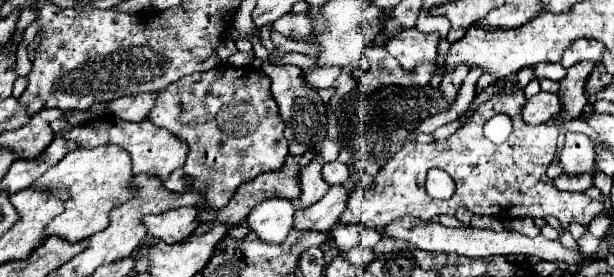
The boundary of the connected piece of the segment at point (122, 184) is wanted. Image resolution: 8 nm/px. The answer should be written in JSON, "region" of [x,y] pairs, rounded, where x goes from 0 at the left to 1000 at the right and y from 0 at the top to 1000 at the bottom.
{"region":[[[174,523],[168,538],[122,538],[109,552],[93,596],[86,596],[77,625],[70,625],[60,653],[47,668],[60,690],[112,690],[106,762],[70,827],[70,856],[93,848],[112,877],[125,877],[148,856],[148,841],[158,841],[161,827],[174,819],[178,762],[191,733],[213,718],[213,646],[213,567],[207,567],[200,538],[191,538],[191,523]]]}

